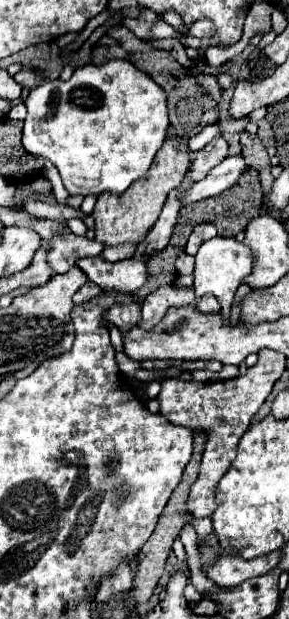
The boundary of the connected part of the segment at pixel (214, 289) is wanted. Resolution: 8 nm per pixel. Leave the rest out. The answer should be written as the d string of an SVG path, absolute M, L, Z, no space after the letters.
M214 237L210 241L204 241L196 253L196 267L194 267L194 293L196 297L202 295L216 295L222 305L222 316L228 320L232 306L232 299L236 289L242 285L242 281L248 277L252 269L252 253L246 245L228 239L228 237Z

